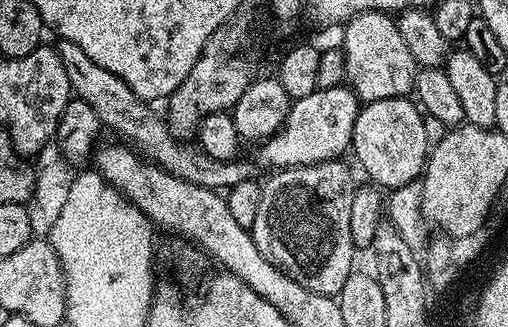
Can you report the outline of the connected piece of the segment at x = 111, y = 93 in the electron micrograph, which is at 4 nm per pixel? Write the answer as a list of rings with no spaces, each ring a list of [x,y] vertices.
[[[60,40],[55,45],[58,58],[62,58],[62,66],[66,70],[66,78],[70,78],[70,86],[72,87],[73,97],[82,102],[86,102],[86,106],[90,106],[90,110],[94,110],[94,114],[98,114],[101,125],[105,129],[108,128],[112,132],[117,132],[117,137],[123,138],[135,151],[141,156],[147,158],[151,163],[156,164],[162,170],[166,170],[166,174],[174,174],[174,178],[182,178],[182,182],[194,182],[194,186],[206,186],[213,190],[227,190],[238,186],[238,182],[246,182],[247,180],[255,180],[262,172],[261,165],[250,160],[237,158],[234,160],[219,160],[218,158],[210,158],[195,143],[179,140],[170,134],[165,117],[155,112],[153,105],[147,100],[140,100],[138,94],[134,94],[134,90],[130,90],[130,86],[126,86],[126,82],[122,82],[122,78],[118,78],[118,74],[110,74],[110,70],[102,70],[102,66],[98,66],[98,62],[94,62],[94,58],[89,58],[86,50],[82,50],[82,46],[78,46],[69,40]]]

